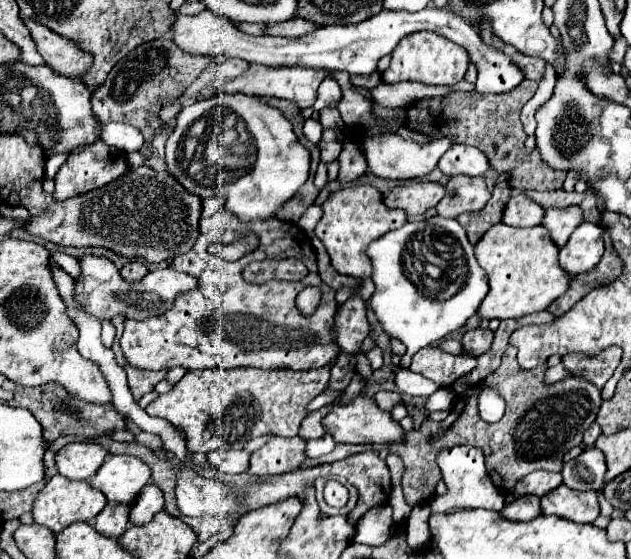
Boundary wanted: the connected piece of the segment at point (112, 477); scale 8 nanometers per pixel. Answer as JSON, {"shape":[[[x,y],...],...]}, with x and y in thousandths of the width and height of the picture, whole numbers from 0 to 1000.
{"shape":[[[171,816],[143,855],[143,869],[158,877],[171,898],[206,905],[222,884],[225,869],[238,859],[238,837],[212,816]]]}

